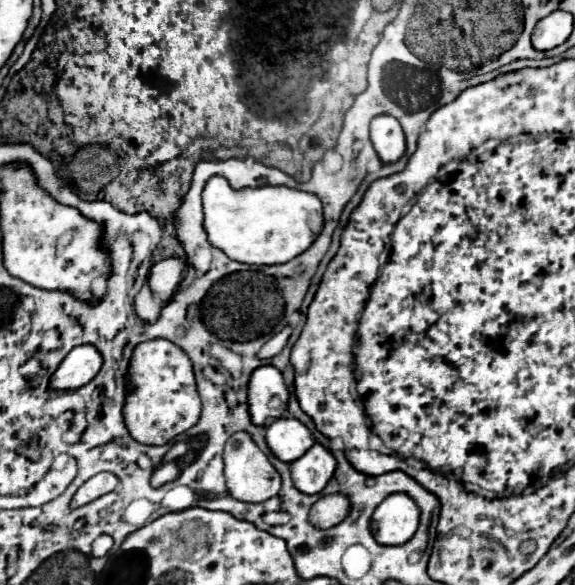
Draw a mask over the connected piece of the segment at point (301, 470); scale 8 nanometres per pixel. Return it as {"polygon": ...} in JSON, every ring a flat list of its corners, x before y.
{"polygon":[[315,442,299,460,291,462,293,484,303,494,319,494,331,480,335,468,335,456,325,446]]}

